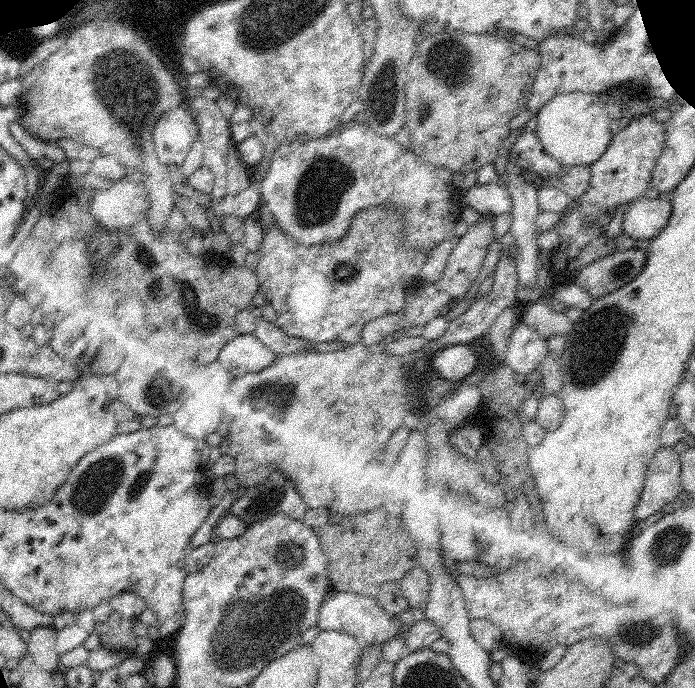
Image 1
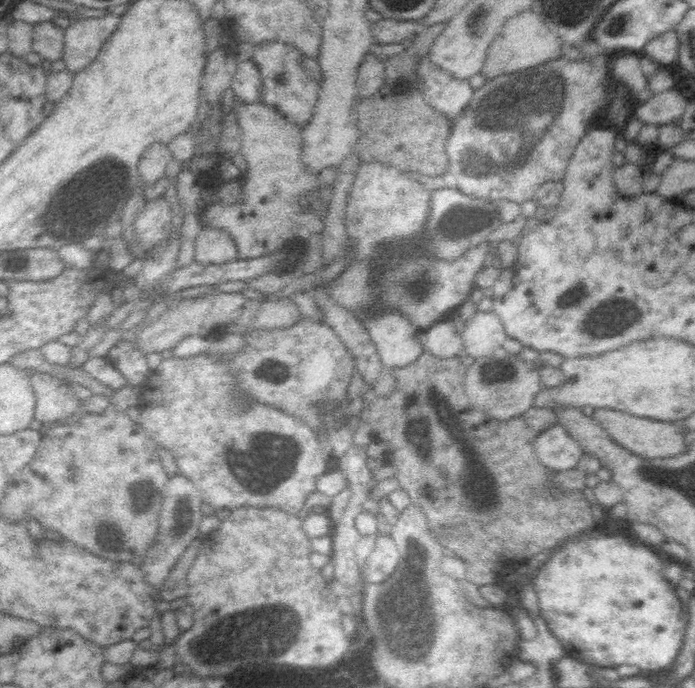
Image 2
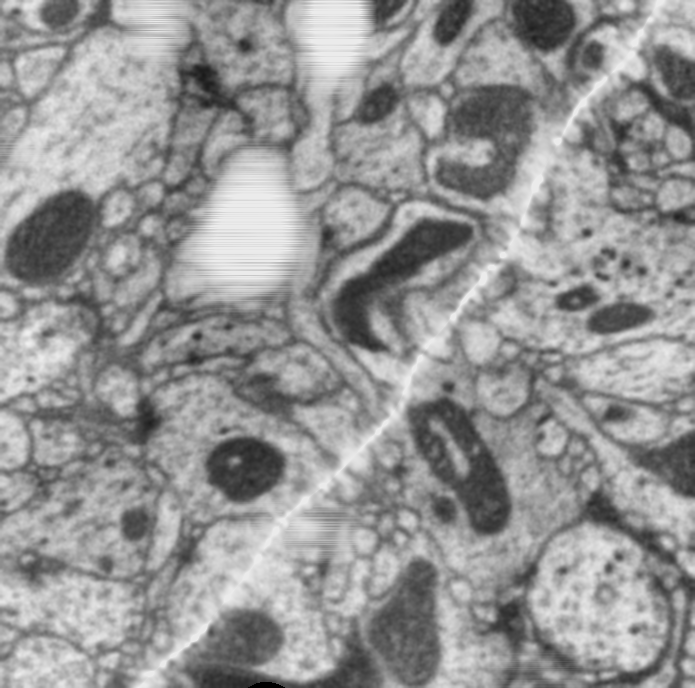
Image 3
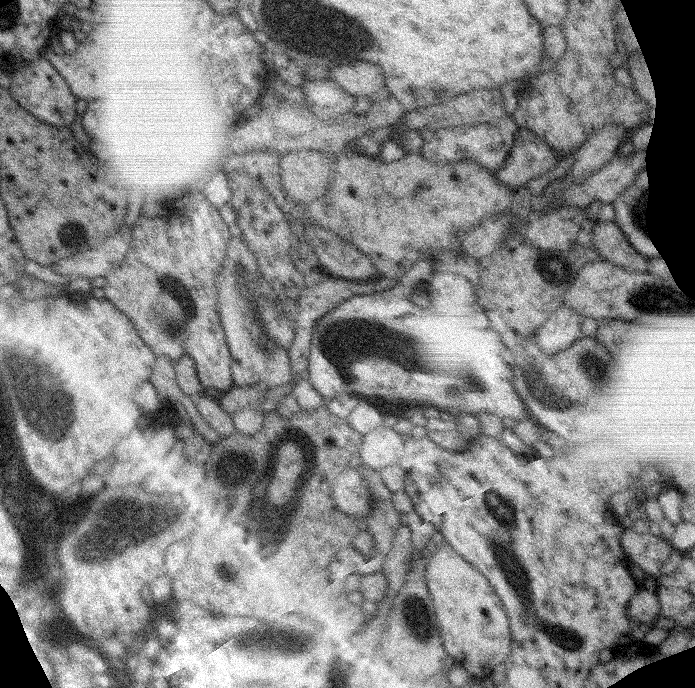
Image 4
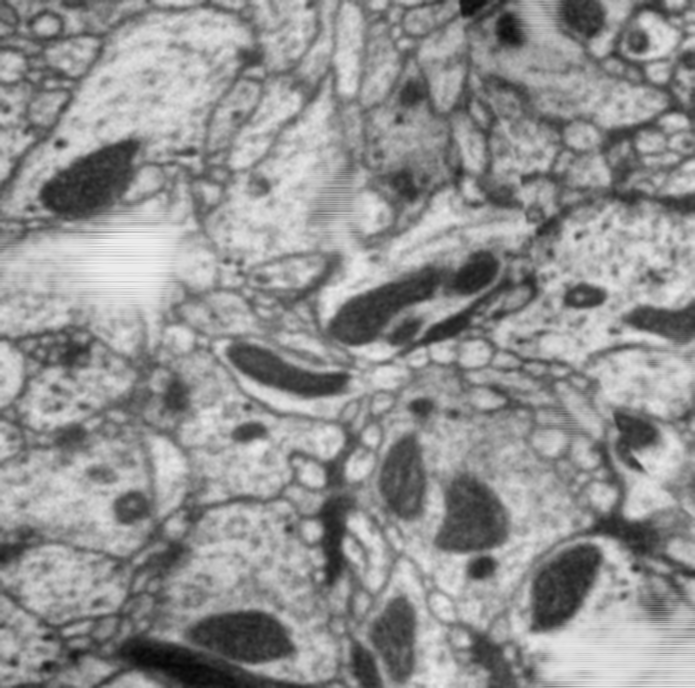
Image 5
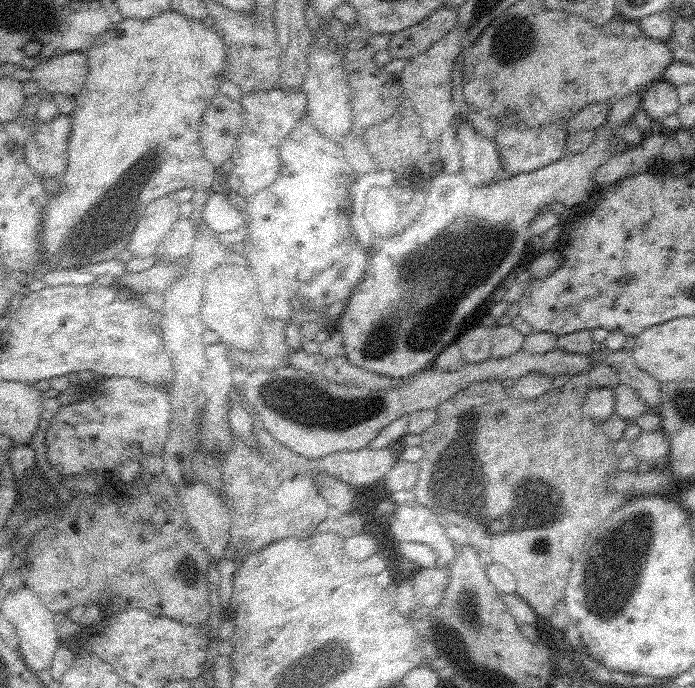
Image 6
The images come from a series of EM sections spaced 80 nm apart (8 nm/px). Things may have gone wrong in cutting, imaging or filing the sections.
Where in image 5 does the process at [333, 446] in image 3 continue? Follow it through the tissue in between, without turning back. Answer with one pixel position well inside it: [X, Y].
[283, 382]

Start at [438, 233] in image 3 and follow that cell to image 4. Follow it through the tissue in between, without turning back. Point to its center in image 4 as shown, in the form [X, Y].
[376, 343]

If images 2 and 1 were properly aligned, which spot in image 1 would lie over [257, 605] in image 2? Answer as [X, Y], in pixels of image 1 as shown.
[284, 45]

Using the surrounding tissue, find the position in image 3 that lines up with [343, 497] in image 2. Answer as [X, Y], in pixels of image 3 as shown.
[344, 504]

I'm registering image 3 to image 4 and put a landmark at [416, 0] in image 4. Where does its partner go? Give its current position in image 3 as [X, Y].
[63, 120]

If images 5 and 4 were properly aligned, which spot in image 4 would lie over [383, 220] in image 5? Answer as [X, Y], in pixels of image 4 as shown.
[451, 302]

